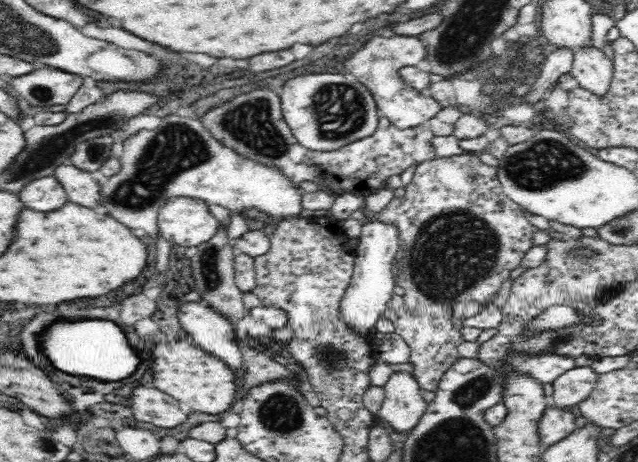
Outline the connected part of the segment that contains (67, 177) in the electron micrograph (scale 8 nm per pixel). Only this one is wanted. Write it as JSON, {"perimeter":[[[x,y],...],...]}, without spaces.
{"perimeter":[[[59,165],[53,173],[58,183],[65,189],[70,202],[98,210],[99,180],[89,171],[82,171],[75,165]]]}

